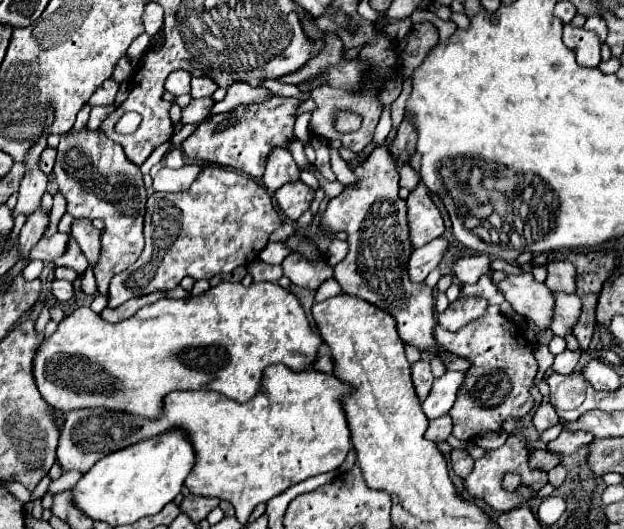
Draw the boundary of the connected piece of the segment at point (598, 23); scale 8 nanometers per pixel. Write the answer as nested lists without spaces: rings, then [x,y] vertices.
[[[599,16],[588,17],[583,27],[597,33],[601,43],[605,42],[608,34],[608,28],[603,18]]]

